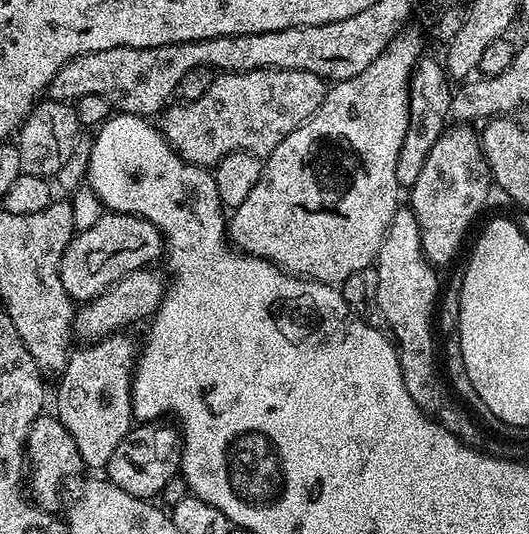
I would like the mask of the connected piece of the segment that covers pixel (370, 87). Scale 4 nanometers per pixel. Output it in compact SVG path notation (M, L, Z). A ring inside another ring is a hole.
M413 26L406 27L390 44L385 47L383 54L363 70L363 74L355 74L355 78L338 80L326 91L323 102L319 110L307 122L303 122L275 150L270 156L264 157L259 182L255 182L251 194L239 202L237 208L232 209L227 220L227 236L234 249L240 250L246 256L258 256L264 260L269 260L273 264L278 264L286 272L295 276L304 276L306 280L318 280L324 284L340 286L355 270L363 270L370 267L376 261L379 254L379 246L387 234L387 226L391 226L391 218L396 214L399 207L397 192L397 162L399 160L399 150L403 146L403 138L407 134L409 125L409 80L413 77L413 68L417 61L422 59L421 36L413 29Z

